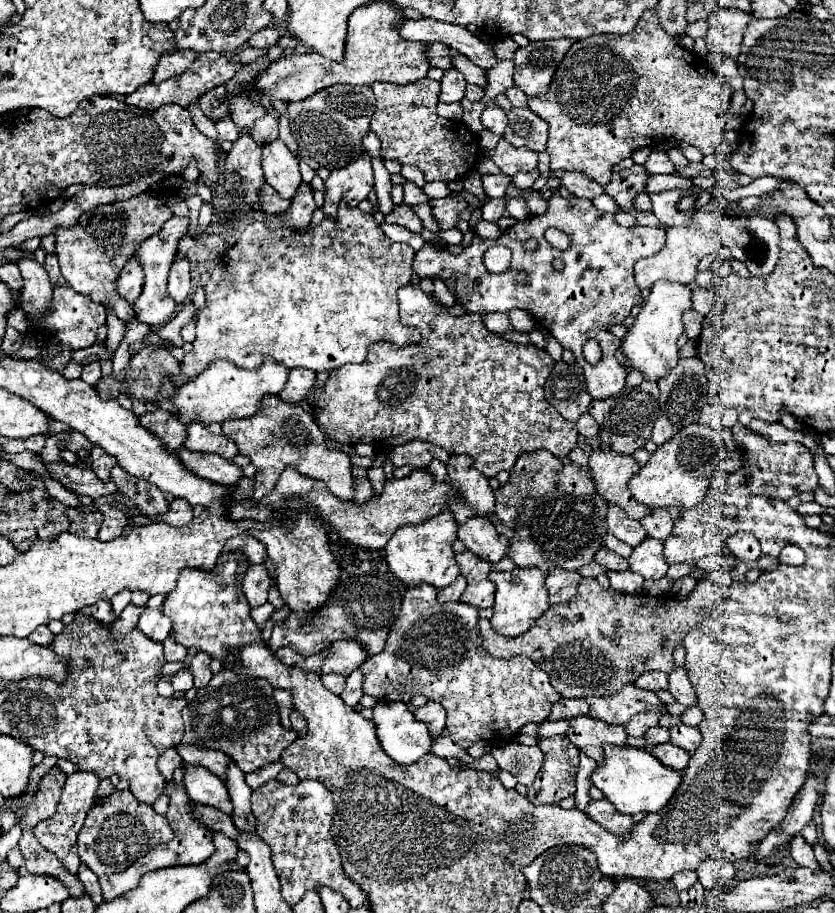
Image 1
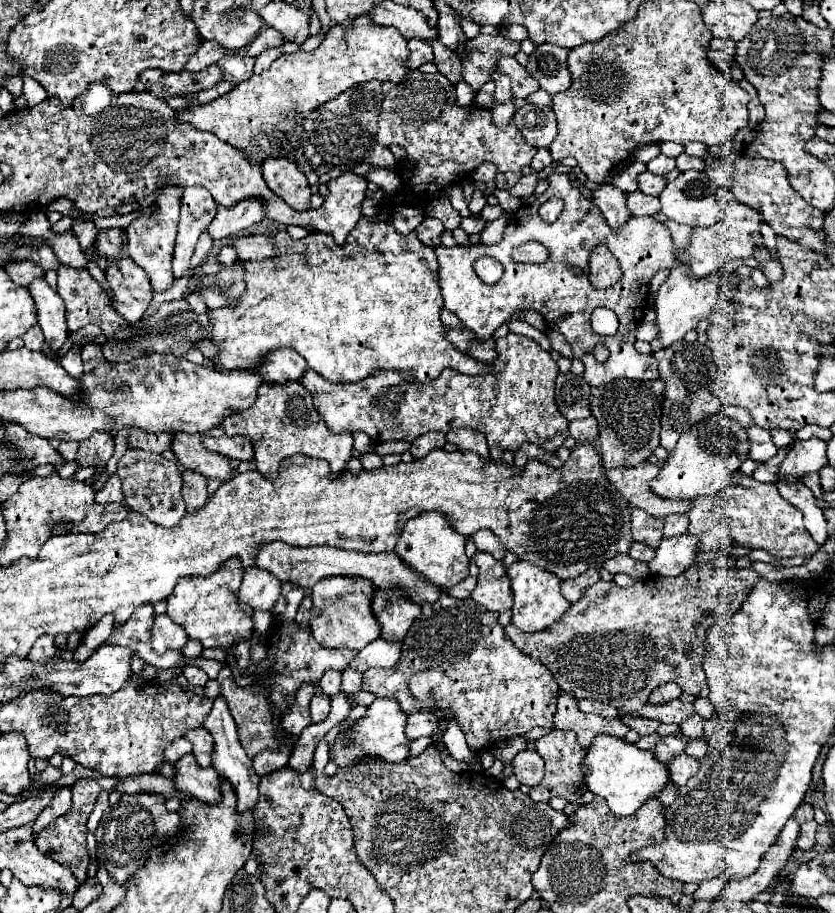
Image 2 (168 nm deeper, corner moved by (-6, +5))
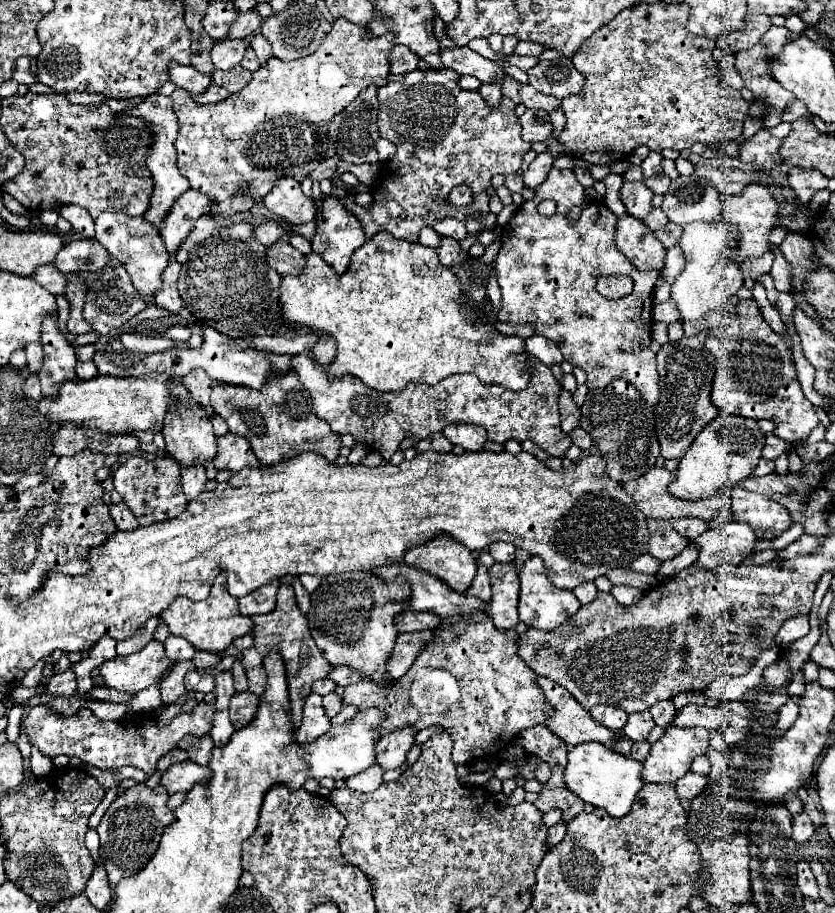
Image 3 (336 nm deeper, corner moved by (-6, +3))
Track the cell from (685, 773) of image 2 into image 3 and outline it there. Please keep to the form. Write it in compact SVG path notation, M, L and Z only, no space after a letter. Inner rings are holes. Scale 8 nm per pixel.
M689 771L685 777L681 777L675 787L677 787L677 795L681 799L693 799L695 795L699 795L707 783L707 775L701 775L701 773L693 773Z

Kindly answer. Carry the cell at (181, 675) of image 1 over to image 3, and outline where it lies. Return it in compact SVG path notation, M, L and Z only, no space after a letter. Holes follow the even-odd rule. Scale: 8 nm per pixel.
M193 669L185 675L185 689L187 691L209 693L209 691L213 691L213 685L215 685L215 679L205 669Z

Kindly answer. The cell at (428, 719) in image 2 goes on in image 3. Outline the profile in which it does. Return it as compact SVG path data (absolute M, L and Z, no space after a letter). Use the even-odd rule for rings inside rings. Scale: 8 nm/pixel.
M405 725L387 733L377 741L377 763L383 769L399 769L405 763L409 749L415 745L417 729L413 725Z

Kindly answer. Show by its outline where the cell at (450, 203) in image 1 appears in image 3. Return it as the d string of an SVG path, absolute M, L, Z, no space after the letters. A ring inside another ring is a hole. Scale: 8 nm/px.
M443 217L441 221L435 221L433 229L439 235L447 235L447 237L453 237L453 239L465 239L467 237L465 223L459 221L459 219L455 219L455 217Z

